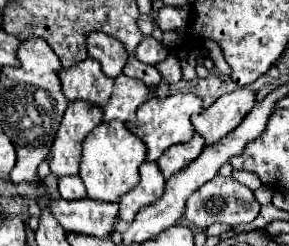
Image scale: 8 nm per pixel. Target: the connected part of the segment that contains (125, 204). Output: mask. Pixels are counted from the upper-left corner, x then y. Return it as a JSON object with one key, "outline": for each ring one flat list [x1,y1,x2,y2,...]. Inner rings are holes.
{"outline":[[142,162,140,184,120,198,120,220,130,224,142,206,152,204,164,192,164,176,156,162]]}

